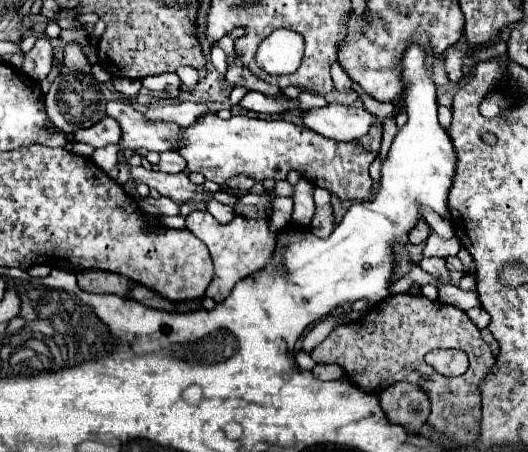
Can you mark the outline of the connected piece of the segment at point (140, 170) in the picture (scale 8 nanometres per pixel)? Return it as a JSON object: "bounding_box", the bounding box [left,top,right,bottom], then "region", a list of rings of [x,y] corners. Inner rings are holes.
{"bounding_box":[132,166,238,206],"region":[[[144,166],[132,168],[132,178],[134,182],[144,182],[150,188],[156,188],[162,196],[174,200],[176,204],[184,204],[184,202],[200,202],[200,200],[218,200],[222,204],[234,206],[238,202],[238,198],[234,198],[232,194],[224,194],[224,192],[208,192],[202,184],[194,184],[190,182],[188,174],[180,172],[180,174],[162,174],[158,170],[150,170]]]}

